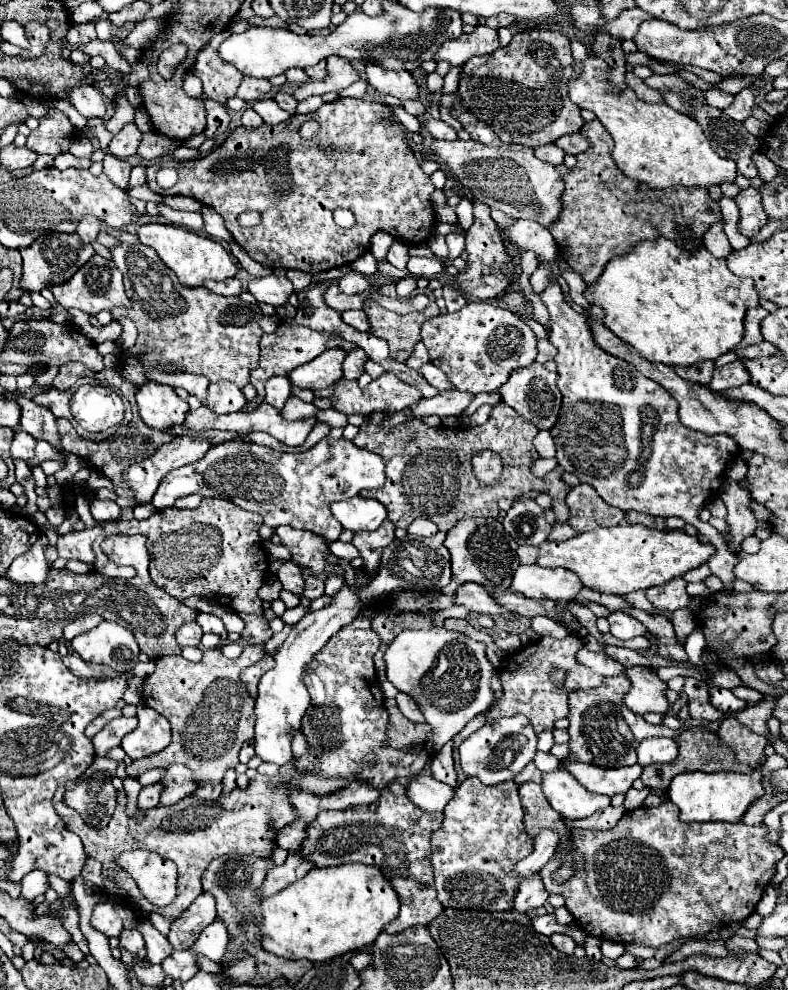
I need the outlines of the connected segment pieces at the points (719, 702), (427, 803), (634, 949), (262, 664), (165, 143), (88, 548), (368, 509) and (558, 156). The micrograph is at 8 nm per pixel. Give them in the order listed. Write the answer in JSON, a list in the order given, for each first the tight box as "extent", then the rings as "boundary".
[{"extent":[709,688,747,716],"boundary":[[[711,688],[709,690],[711,694],[711,702],[713,702],[713,708],[721,710],[725,716],[733,716],[737,712],[741,712],[743,708],[747,708],[747,702],[737,698],[731,690],[727,688]]]},{"extent":[407,776,453,812],"boundary":[[[415,776],[407,784],[409,800],[427,812],[443,812],[447,802],[453,798],[453,788],[435,780],[433,776]]]},{"extent":[625,944,655,960],"boundary":[[[625,944],[625,952],[633,954],[637,960],[645,960],[645,958],[653,958],[655,950],[647,948],[647,946],[633,946],[633,944]]]},{"extent":[241,656,273,698],"boundary":[[[263,656],[259,662],[255,662],[253,666],[249,666],[247,670],[241,670],[241,680],[247,684],[247,690],[249,694],[255,698],[257,694],[257,684],[259,684],[259,678],[273,666],[273,658],[271,656]]]},{"extent":[137,132,183,160],"boundary":[[[153,132],[153,134],[145,134],[141,140],[141,146],[137,148],[137,154],[143,156],[145,160],[157,160],[163,154],[173,154],[179,146],[183,146],[181,140],[173,140],[165,134]]]},{"extent":[57,522,103,564],"boundary":[[[97,522],[93,528],[85,528],[81,532],[69,532],[65,536],[59,536],[57,540],[57,552],[61,558],[75,558],[85,564],[95,562],[93,554],[93,542],[103,532],[103,522]]]},{"extent":[331,498,387,530],"boundary":[[[349,498],[343,502],[333,502],[331,506],[333,516],[341,522],[347,530],[377,530],[383,520],[387,518],[385,508],[377,500],[365,500],[365,498]]]},{"extent":[533,144,565,164],"boundary":[[[555,144],[537,146],[533,152],[535,152],[537,158],[541,158],[545,162],[551,162],[551,164],[561,164],[563,162],[563,156],[565,156],[565,152],[559,146],[555,146]]]}]

